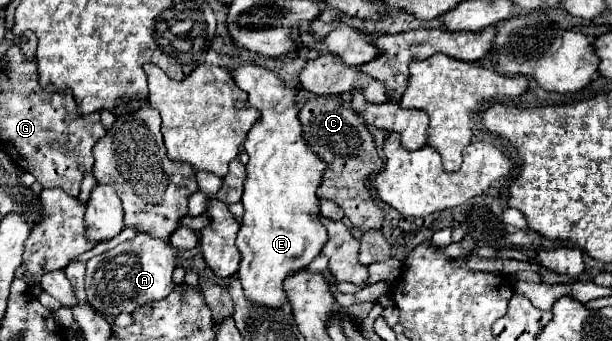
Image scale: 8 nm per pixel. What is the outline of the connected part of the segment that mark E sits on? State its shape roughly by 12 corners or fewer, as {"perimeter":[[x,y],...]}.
{"perimeter":[[231,69],[261,117],[249,153],[237,277],[247,299],[287,301],[283,279],[321,253],[325,163],[295,89]]}

